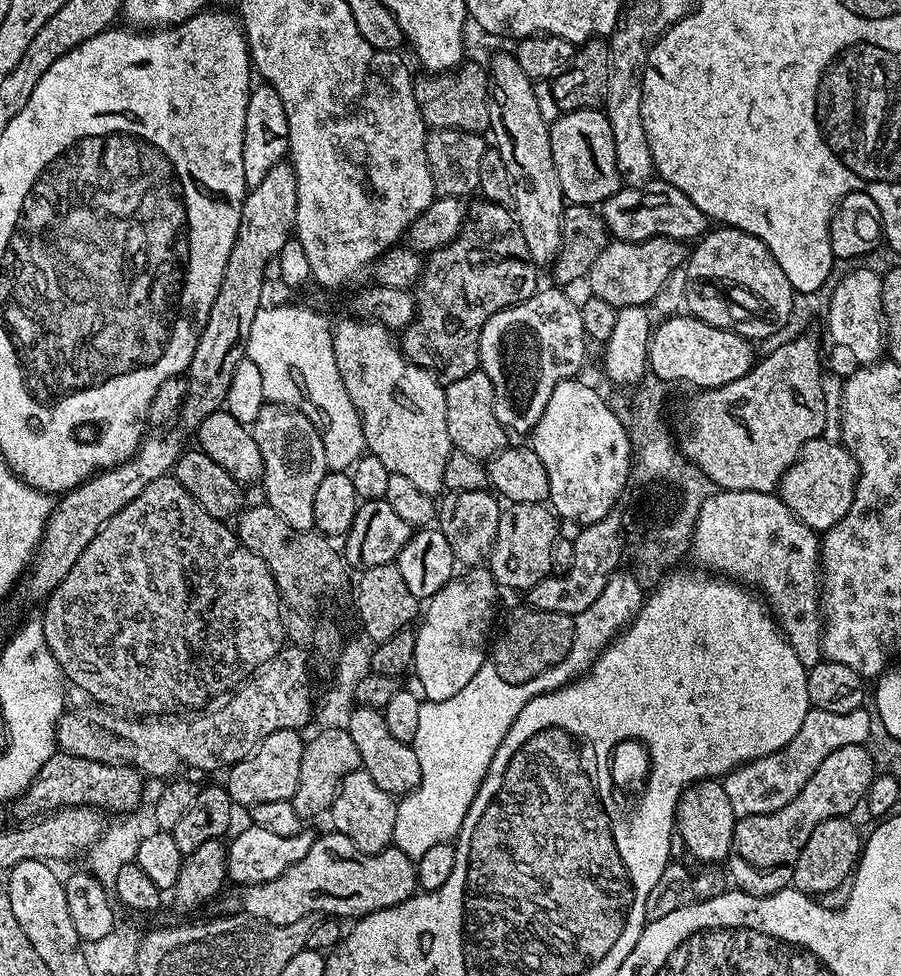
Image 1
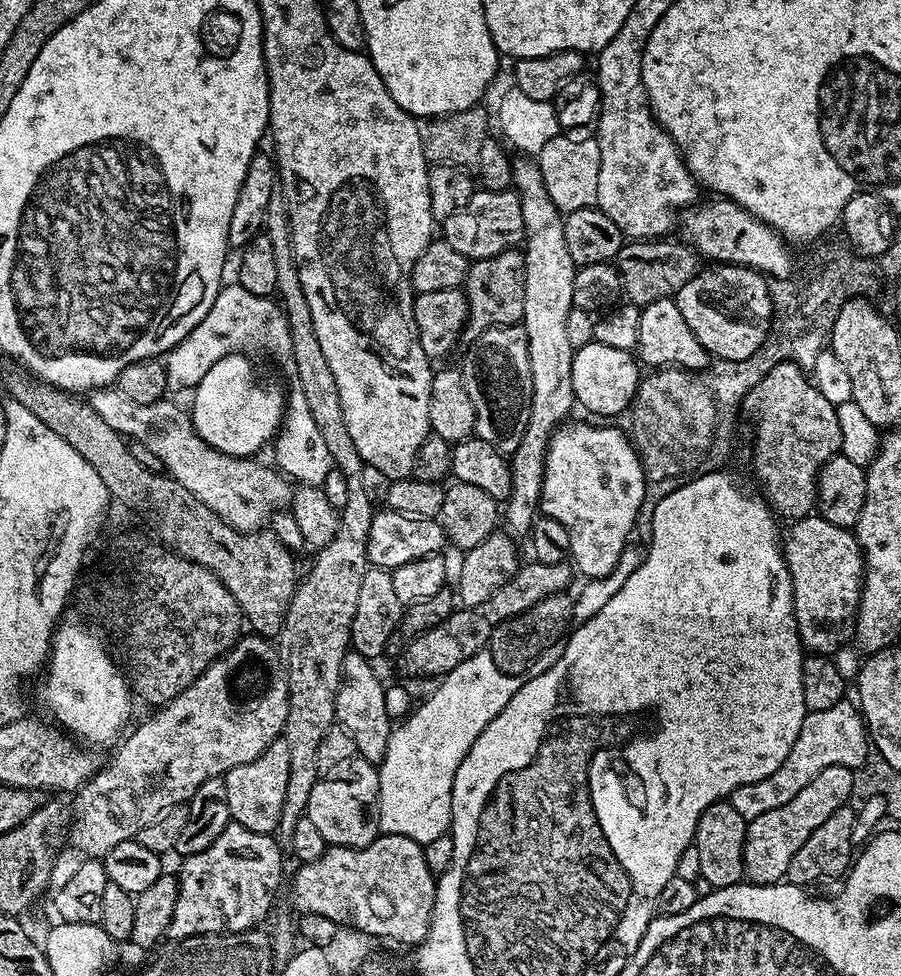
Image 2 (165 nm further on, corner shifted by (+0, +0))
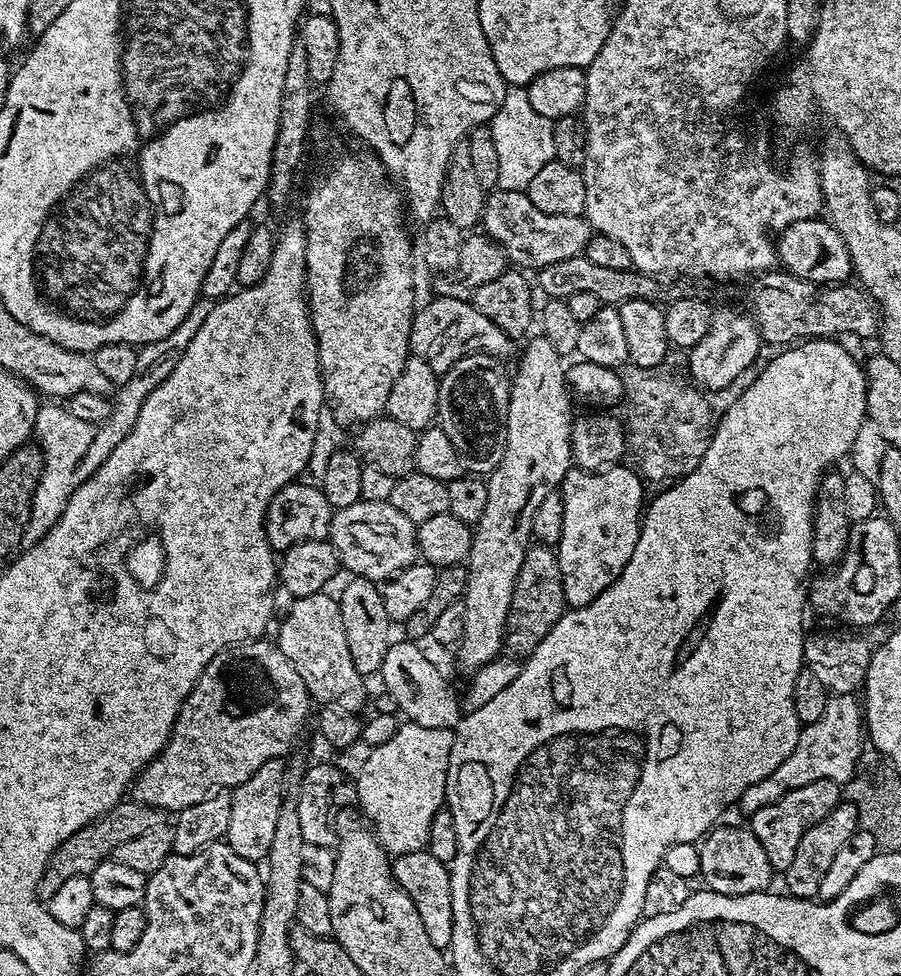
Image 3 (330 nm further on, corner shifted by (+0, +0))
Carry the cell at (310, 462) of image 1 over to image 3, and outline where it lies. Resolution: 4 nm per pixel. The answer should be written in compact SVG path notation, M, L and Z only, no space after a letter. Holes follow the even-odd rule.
M360 499L346 510L333 511L328 540L335 548L344 572L352 572L348 574L353 577L365 576L368 580L383 582L417 563L420 547L416 545L416 529L417 525L406 518L402 510L394 510L388 501Z

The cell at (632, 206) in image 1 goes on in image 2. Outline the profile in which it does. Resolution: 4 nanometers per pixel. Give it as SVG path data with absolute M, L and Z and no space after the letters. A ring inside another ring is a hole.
M713 199L713 204L697 202L681 211L678 216L679 239L689 244L701 257L722 264L741 264L763 272L773 281L784 280L792 272L792 252L787 240L779 236L769 224L751 216L732 200ZM792 251L792 252L791 252ZM776 279L776 280L775 280Z

